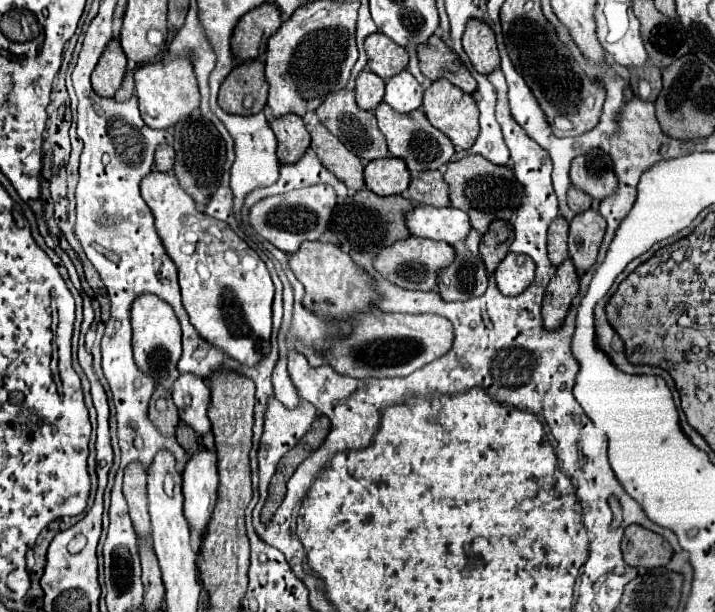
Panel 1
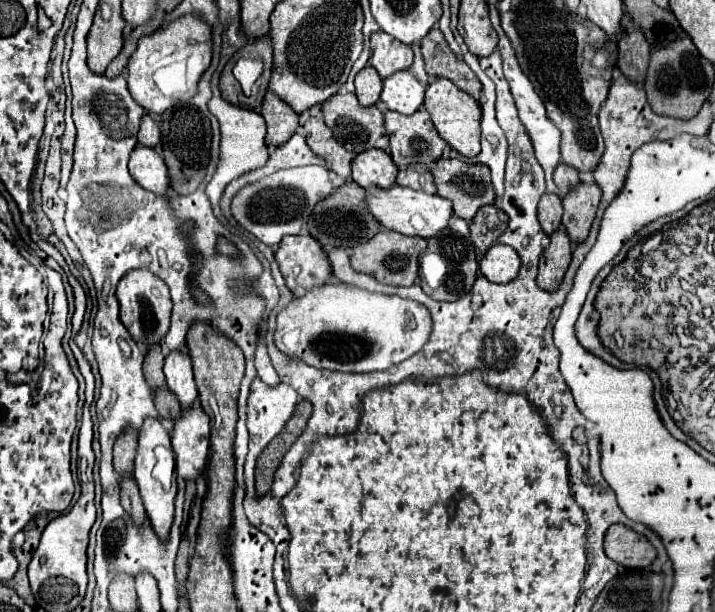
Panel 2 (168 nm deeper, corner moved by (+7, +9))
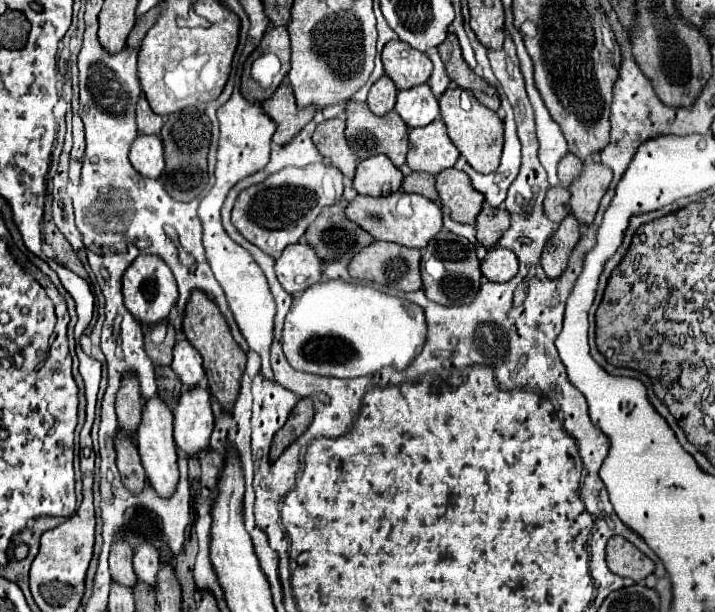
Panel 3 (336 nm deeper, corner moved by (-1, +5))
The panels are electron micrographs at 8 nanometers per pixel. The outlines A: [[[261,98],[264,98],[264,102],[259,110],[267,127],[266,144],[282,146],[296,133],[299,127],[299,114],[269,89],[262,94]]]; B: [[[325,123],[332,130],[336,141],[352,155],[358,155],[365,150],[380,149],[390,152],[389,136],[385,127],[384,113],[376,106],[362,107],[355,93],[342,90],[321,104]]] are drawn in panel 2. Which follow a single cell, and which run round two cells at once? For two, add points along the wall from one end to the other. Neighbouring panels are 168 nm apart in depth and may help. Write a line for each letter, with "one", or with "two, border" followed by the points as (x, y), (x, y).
A: one
B: one

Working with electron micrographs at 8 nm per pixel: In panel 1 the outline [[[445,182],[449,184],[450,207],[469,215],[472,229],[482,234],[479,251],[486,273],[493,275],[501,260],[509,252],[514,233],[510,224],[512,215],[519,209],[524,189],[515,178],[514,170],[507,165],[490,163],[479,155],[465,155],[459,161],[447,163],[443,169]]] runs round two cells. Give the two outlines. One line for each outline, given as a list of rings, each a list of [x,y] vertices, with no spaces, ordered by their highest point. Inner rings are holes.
[[[465,155],[459,161],[447,163],[443,174],[445,182],[449,184],[450,207],[469,215],[472,229],[480,234],[486,233],[494,221],[510,222],[512,215],[521,205],[523,186],[515,178],[514,170],[507,165],[490,163],[479,155]]]
[[[494,221],[486,233],[482,234],[479,251],[486,268],[486,273],[493,275],[501,260],[506,257],[511,246],[514,233],[510,222]]]

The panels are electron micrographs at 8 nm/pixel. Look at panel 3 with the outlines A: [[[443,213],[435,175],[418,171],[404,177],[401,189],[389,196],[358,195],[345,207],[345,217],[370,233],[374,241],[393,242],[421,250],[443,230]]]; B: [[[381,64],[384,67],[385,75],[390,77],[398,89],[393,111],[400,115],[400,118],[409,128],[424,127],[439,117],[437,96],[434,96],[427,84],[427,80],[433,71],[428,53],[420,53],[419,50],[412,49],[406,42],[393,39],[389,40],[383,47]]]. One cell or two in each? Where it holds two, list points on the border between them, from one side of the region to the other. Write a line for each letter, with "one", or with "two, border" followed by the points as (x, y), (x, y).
A: two, border (401, 189), (420, 193), (439, 202)
B: two, border (426, 83), (419, 83), (398, 90)

